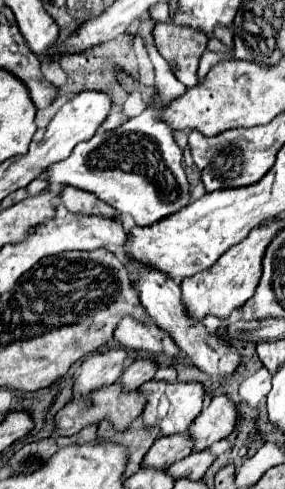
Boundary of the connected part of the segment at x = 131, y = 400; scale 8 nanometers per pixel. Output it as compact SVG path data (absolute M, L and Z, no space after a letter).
M114 383L110 387L102 387L98 391L92 391L86 397L84 395L72 397L72 401L56 413L56 433L62 435L62 437L68 437L68 435L78 433L86 425L94 425L94 423L100 423L100 421L112 421L112 425L118 431L122 431L142 413L142 407L144 407L144 397L142 395L138 395L134 391L126 393L126 391L122 391L120 383Z

